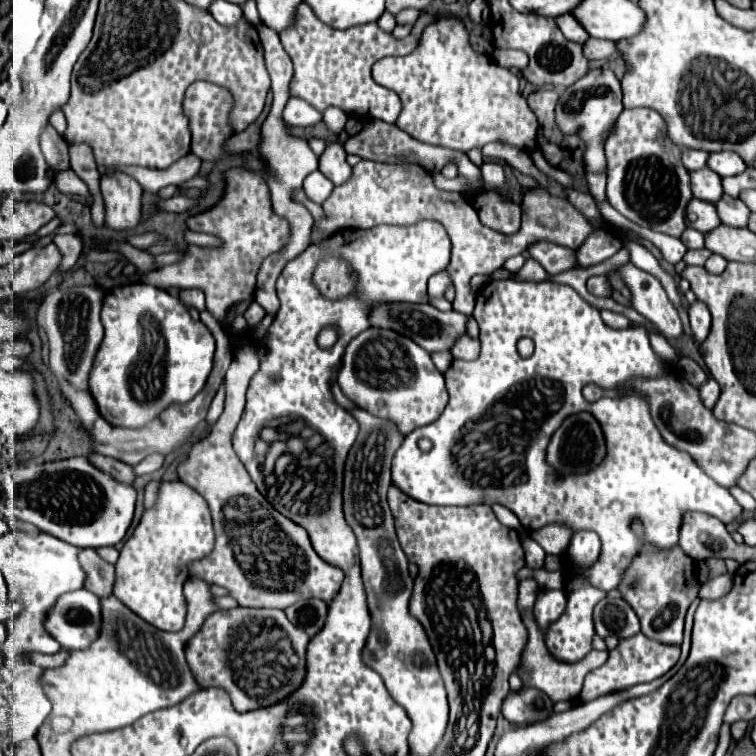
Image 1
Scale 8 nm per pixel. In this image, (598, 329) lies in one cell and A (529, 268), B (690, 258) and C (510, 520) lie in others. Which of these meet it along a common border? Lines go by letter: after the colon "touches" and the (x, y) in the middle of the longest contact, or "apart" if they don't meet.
A: touches (529, 281)
B: apart
C: touches (509, 510)

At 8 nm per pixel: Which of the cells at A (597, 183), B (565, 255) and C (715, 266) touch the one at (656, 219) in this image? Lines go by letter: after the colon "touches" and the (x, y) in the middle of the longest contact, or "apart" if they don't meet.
A: touches (606, 186)
B: apart
C: apart

